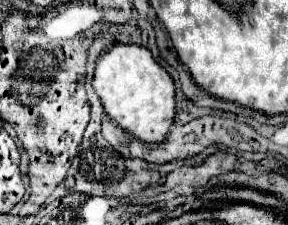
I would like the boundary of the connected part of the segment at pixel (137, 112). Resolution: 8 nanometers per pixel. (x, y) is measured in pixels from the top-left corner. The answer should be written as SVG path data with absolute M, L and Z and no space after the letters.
M113 44L95 66L93 88L103 102L107 116L137 140L161 144L175 118L175 84L143 46Z

